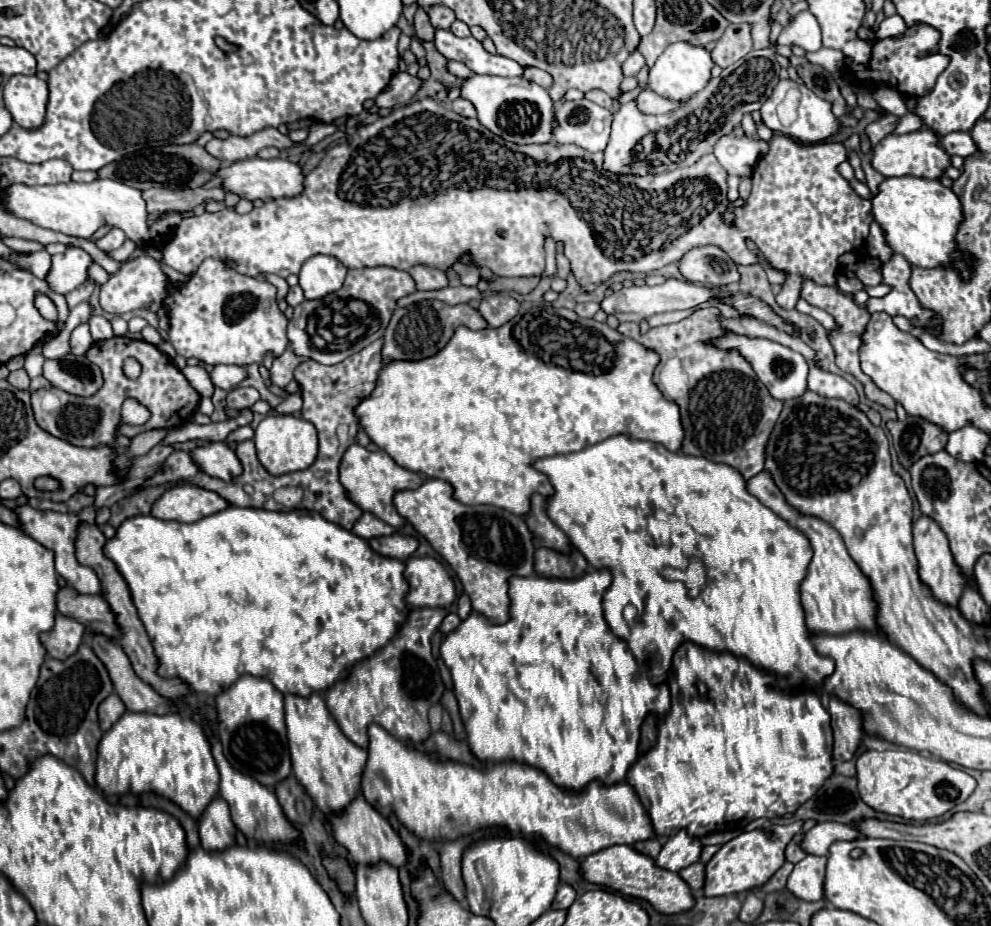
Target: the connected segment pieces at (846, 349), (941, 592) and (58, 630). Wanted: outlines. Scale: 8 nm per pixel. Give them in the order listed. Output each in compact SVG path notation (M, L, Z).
M804 280L804 284L802 284L802 290L800 290L800 296L808 302L808 304L812 304L812 306L816 306L816 308L820 308L820 310L826 310L832 318L834 318L834 322L836 322L836 330L830 330L828 332L828 338L830 338L830 344L832 344L832 348L834 348L834 354L836 354L836 366L842 370L842 372L850 372L858 382L862 382L862 386L864 386L864 394L866 394L866 398L868 400L872 400L872 402L876 402L876 404L880 404L880 406L884 406L884 408L894 408L896 406L896 402L894 402L894 398L890 396L890 394L886 394L886 392L882 392L872 380L870 380L870 376L866 376L864 372L862 372L862 368L860 368L860 356L858 356L858 352L860 352L860 348L862 348L862 334L864 334L864 330L866 330L866 324L868 324L868 320L870 320L870 314L866 312L866 310L862 310L860 306L856 306L856 302L852 302L852 298L848 298L848 294L842 294L838 288L834 288L834 286L822 286L822 284L816 284L814 280Z
M920 516L912 526L912 538L914 538L916 560L918 560L918 576L920 576L922 584L926 584L930 588L932 596L938 602L942 602L946 606L956 606L962 596L962 590L966 586L966 578L962 576L962 572L954 564L946 534L942 534L942 528L932 518Z
M56 614L54 628L42 634L42 644L46 648L46 654L50 658L68 658L70 654L74 654L74 650L78 650L84 638L84 630L86 628L80 622Z

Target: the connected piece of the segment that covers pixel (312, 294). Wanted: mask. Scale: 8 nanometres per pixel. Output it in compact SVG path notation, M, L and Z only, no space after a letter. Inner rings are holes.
M312 256L300 270L300 288L308 300L324 298L342 288L348 268L334 256Z

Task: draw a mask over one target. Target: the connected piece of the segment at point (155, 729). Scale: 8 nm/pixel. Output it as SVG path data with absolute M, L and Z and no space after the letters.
M122 714L98 744L94 778L104 794L156 792L176 802L192 818L202 814L206 802L218 794L220 784L208 738L202 728L184 714Z

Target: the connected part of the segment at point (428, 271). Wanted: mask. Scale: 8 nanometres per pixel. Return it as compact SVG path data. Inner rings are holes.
M418 264L412 266L408 270L408 274L412 276L412 280L416 282L418 290L434 290L434 288L444 288L448 284L446 274L438 268L430 268L426 264Z

